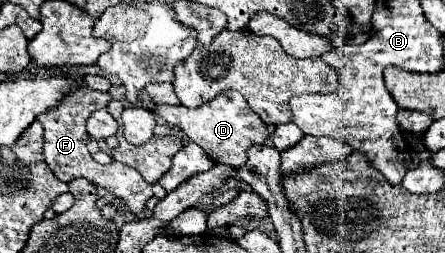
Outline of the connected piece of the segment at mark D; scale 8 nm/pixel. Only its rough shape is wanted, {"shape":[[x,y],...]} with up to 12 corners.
{"shape":[[233,89],[195,109],[151,105],[211,161],[245,165],[267,125]]}

